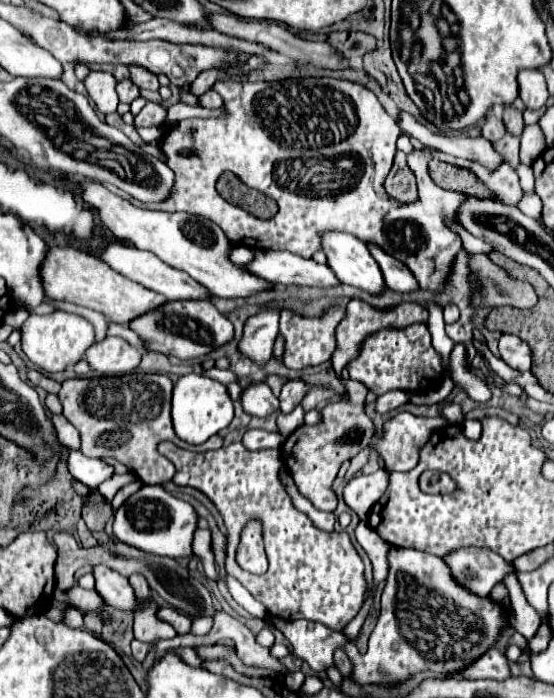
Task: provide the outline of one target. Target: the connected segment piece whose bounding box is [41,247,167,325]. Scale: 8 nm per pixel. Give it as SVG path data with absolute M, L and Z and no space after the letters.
M49 247L49 255L41 267L41 279L47 297L95 309L103 313L111 323L119 325L129 325L133 319L151 313L167 303L163 295L157 295L143 285L119 275L99 257L75 247Z

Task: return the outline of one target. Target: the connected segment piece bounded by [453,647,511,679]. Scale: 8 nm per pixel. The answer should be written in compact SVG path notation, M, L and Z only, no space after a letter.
M491 647L489 651L485 651L479 659L471 661L467 667L459 669L453 677L463 677L463 679L507 679L509 667L507 667L507 659L505 655Z

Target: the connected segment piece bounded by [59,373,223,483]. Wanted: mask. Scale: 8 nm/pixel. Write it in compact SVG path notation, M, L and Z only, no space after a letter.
M131 373L121 377L93 377L93 379L67 379L61 385L59 401L65 419L79 431L79 451L87 457L105 459L113 457L127 465L143 483L165 483L175 475L176 469L167 457L157 453L159 441L177 443L189 451L209 451L223 445L221 435L209 437L201 445L181 441L171 425L171 389L173 383L165 373Z

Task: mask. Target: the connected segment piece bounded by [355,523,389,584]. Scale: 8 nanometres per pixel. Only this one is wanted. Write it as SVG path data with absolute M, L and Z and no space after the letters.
M359 523L355 529L355 537L359 541L359 545L367 551L371 563L373 563L373 579L374 584L379 581L385 581L387 575L387 551L389 551L389 543L385 543L371 527L369 523Z

